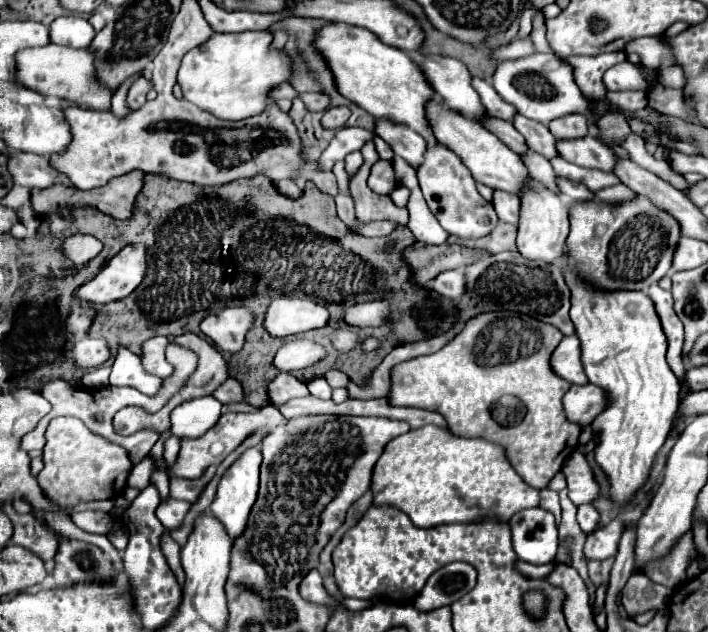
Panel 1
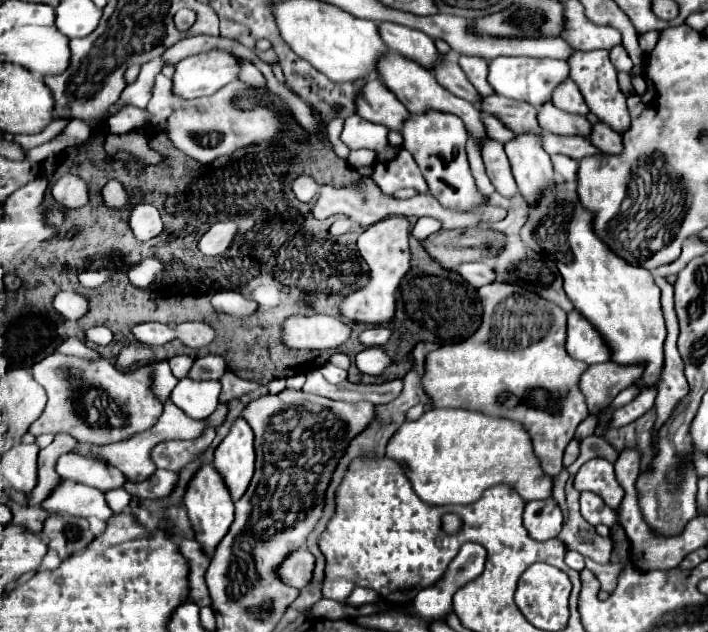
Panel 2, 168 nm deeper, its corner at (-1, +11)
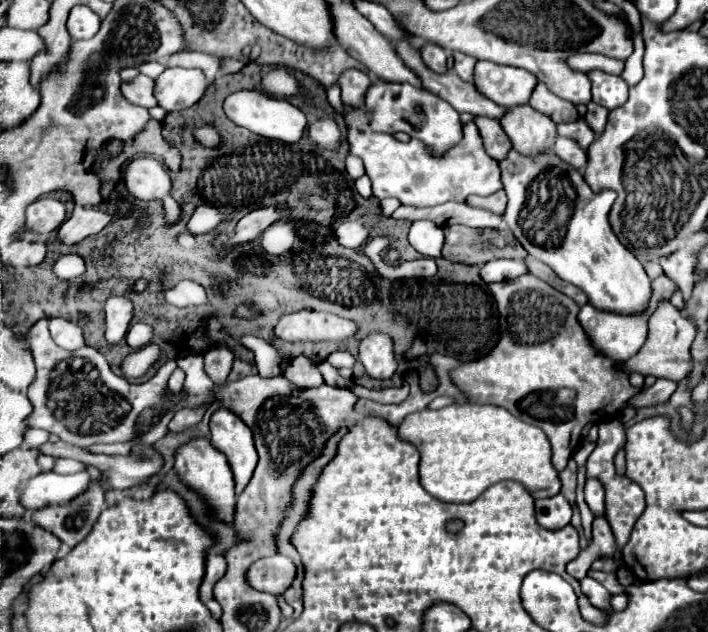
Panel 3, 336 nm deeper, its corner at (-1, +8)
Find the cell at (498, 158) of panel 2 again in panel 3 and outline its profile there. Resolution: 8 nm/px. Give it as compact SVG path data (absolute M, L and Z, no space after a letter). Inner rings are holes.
M475 118L475 124L481 132L481 138L483 138L483 146L487 148L487 154L501 162L503 156L507 156L507 152L511 150L511 142L507 138L507 134L503 132L499 120L493 120L493 118Z

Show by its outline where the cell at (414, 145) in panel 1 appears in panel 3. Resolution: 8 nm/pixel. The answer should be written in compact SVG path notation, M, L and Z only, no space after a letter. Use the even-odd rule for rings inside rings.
M347 70L339 78L339 88L341 88L341 100L345 104L361 108L367 88L371 88L371 76L361 70Z

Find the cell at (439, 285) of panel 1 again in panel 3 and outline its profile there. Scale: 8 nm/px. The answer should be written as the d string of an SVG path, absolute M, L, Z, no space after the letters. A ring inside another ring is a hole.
M491 260L487 264L483 264L479 268L483 282L493 284L493 282L501 282L501 280L509 280L521 274L527 274L527 266L519 260Z

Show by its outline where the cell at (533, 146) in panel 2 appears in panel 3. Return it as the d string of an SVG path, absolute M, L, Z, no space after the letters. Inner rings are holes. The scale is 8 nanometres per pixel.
M531 106L509 108L501 118L501 126L509 136L515 152L523 156L549 152L557 138L555 122L549 116L535 112Z

